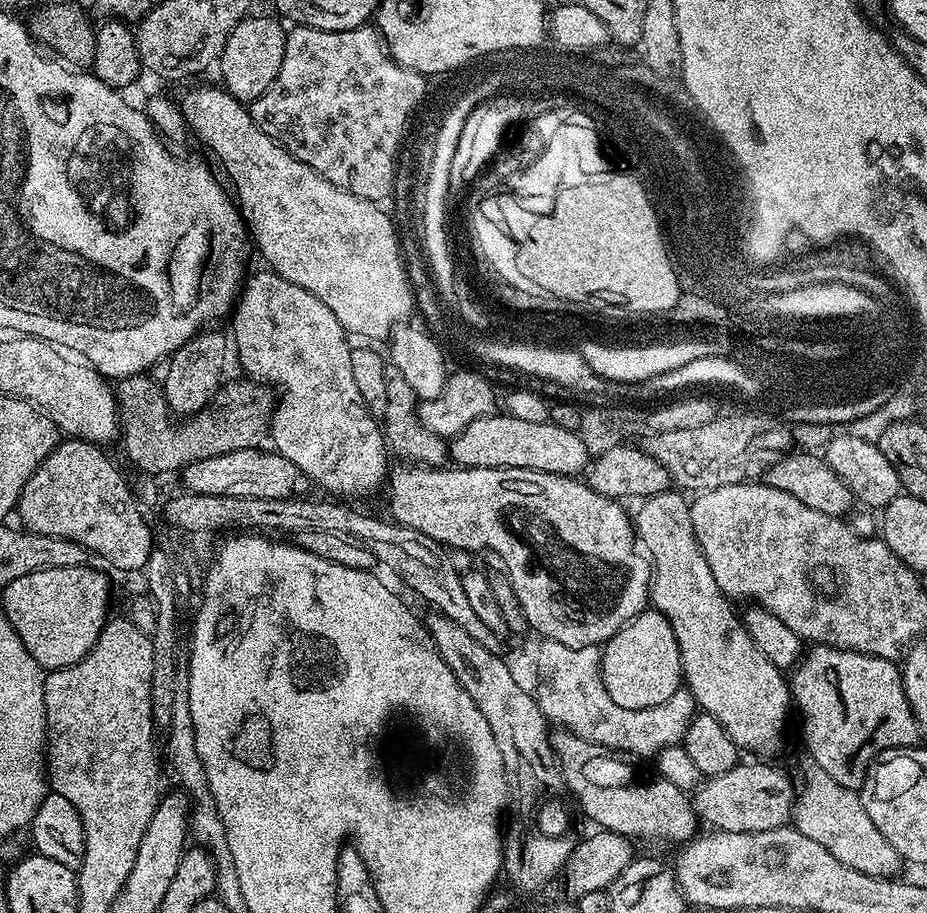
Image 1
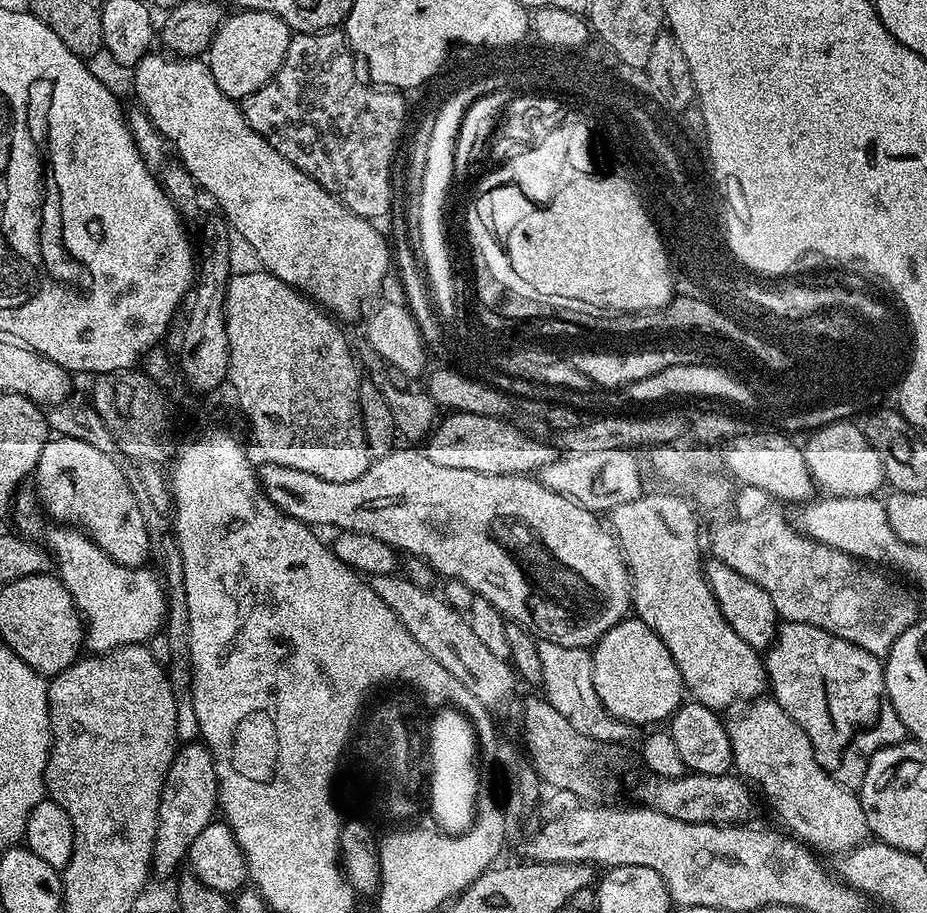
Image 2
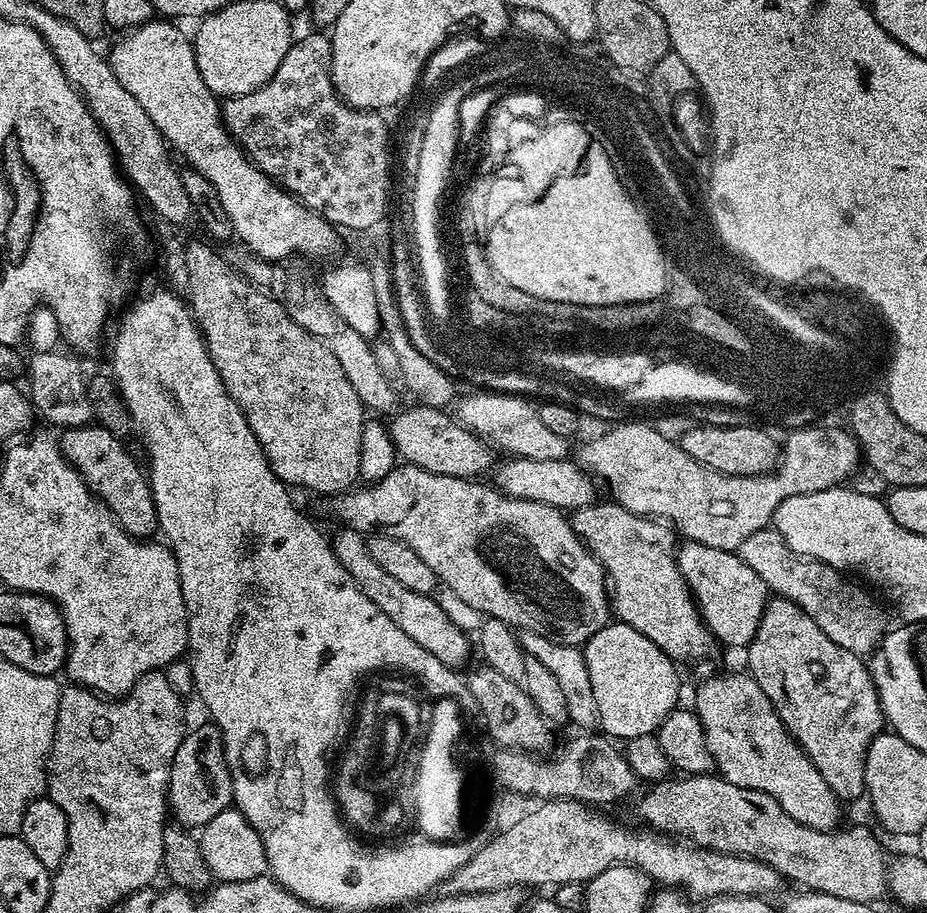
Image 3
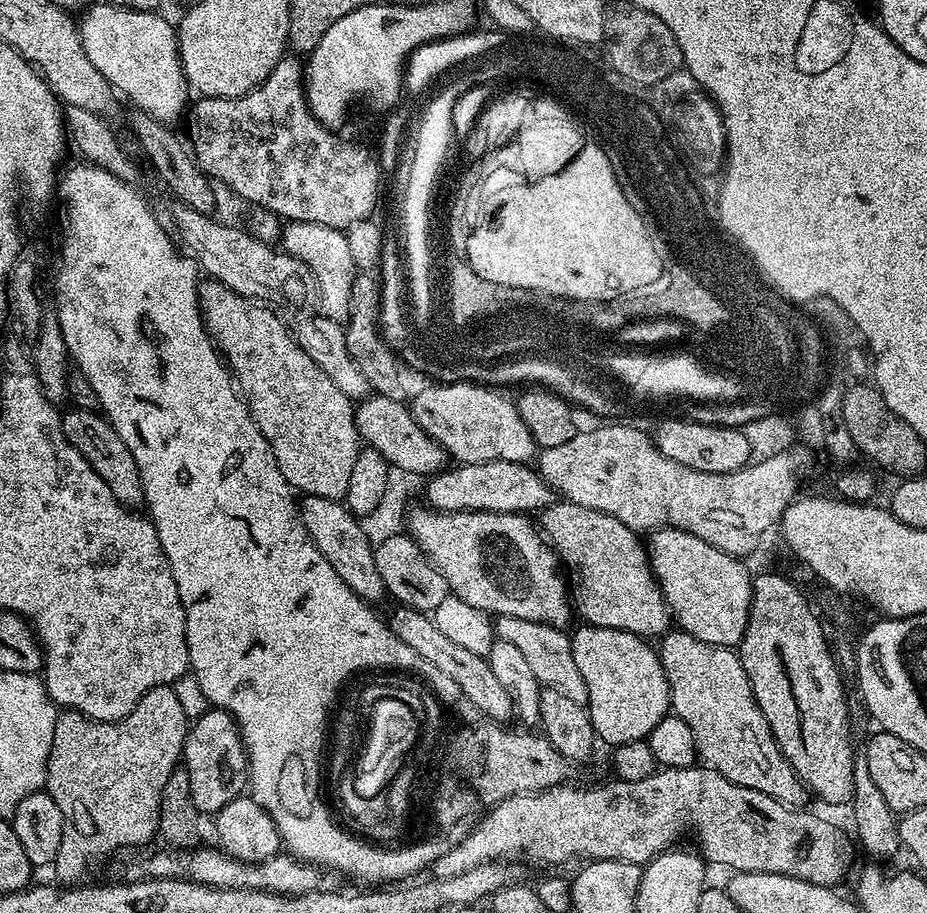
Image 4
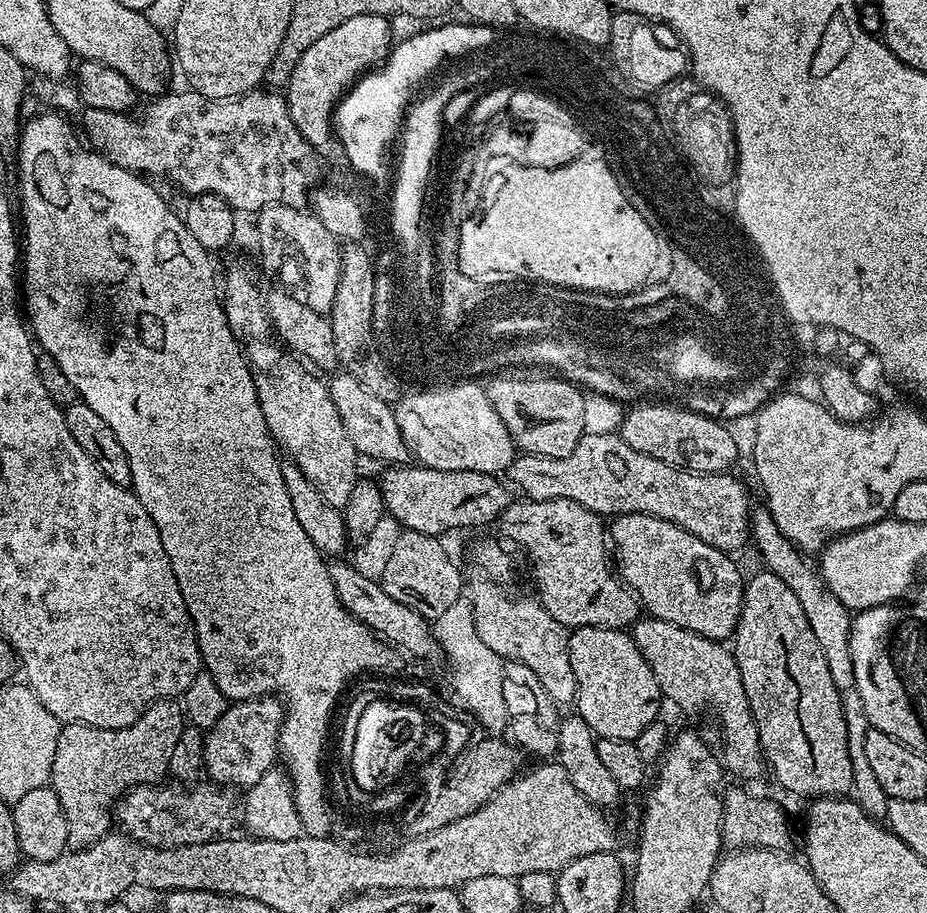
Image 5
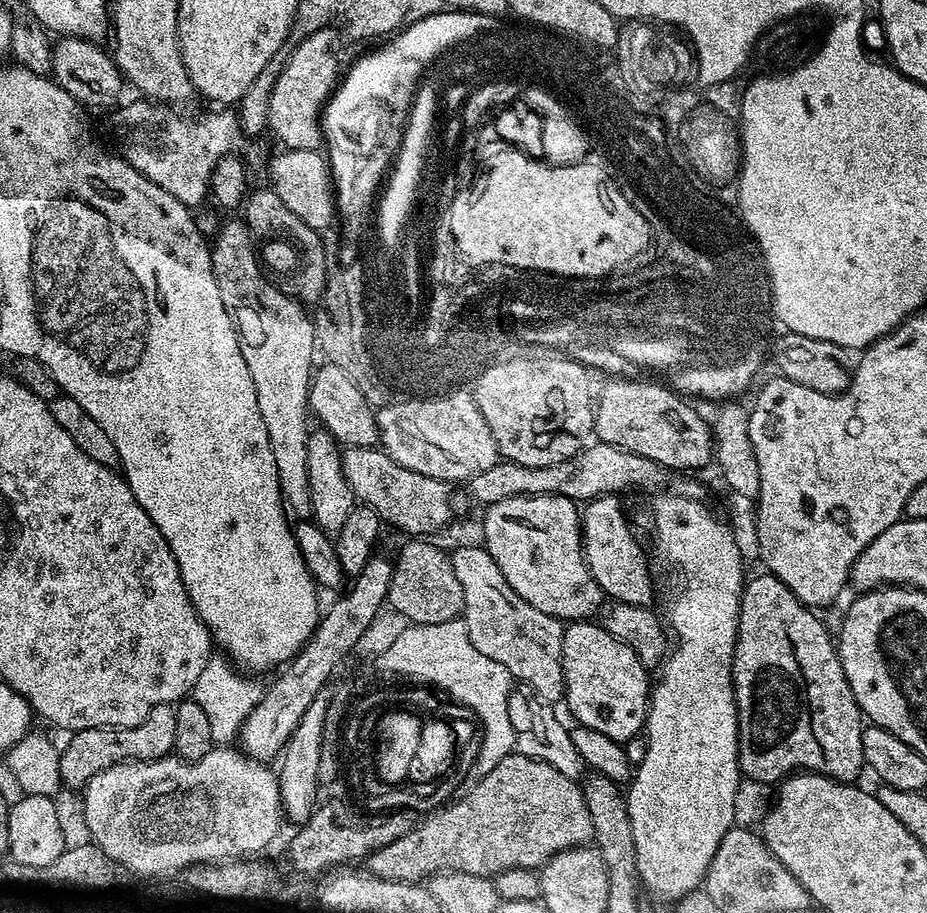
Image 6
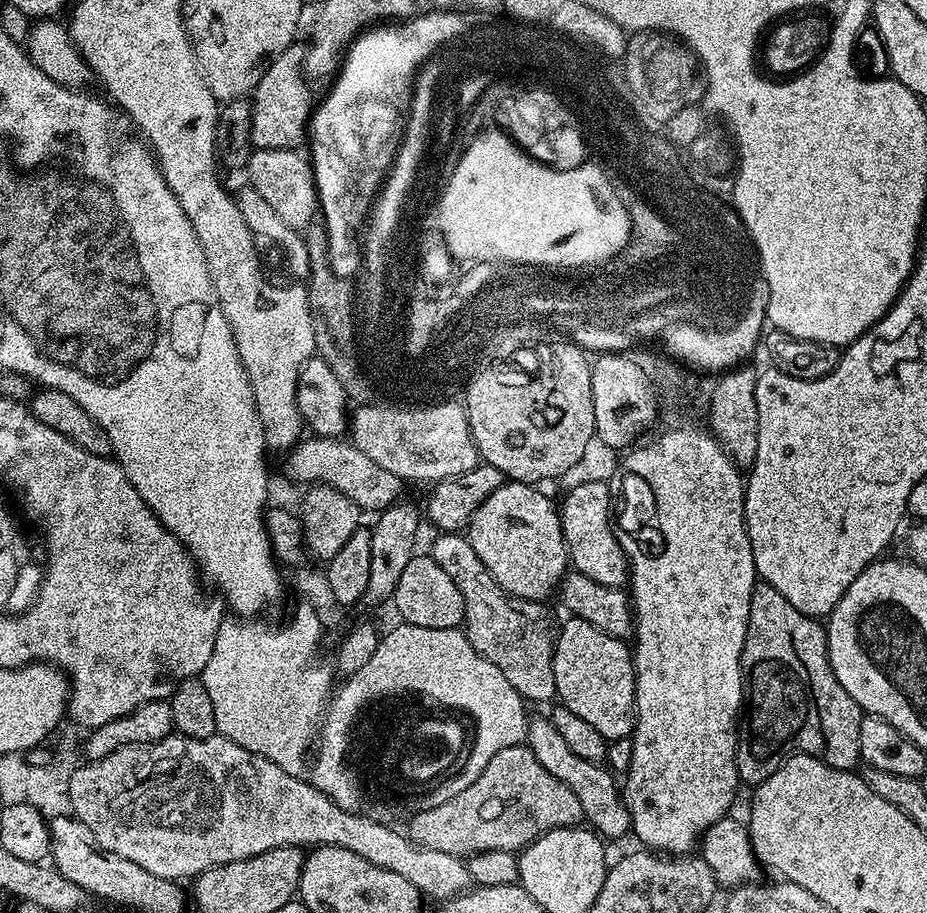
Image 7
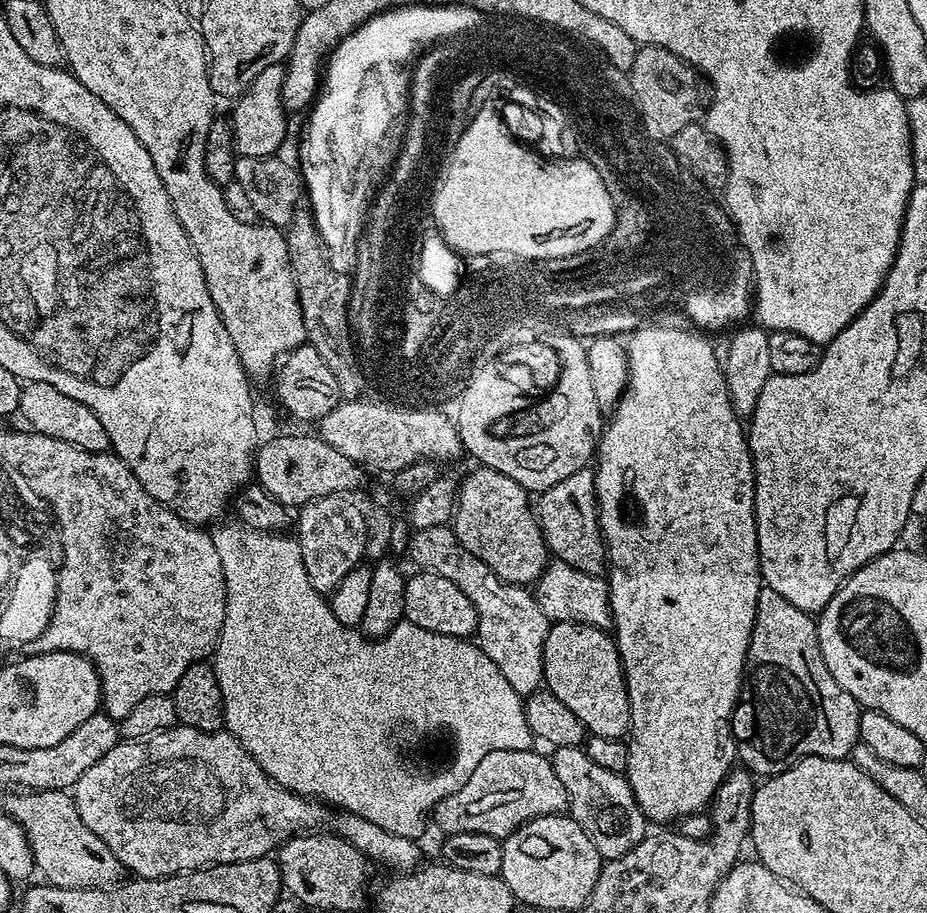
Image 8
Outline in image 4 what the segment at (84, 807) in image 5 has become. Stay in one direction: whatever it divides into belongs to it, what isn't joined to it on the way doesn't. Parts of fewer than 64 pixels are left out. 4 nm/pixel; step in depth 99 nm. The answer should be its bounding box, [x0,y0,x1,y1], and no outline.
[46,684,190,886]

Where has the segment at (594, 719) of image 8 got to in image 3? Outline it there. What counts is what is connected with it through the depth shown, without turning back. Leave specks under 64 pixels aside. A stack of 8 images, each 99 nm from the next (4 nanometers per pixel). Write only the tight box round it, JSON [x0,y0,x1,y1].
[582,622,680,742]

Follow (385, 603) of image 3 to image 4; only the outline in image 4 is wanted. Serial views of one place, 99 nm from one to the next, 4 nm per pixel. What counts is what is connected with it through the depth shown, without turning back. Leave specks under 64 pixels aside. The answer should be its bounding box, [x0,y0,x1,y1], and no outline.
[298,496,385,602]

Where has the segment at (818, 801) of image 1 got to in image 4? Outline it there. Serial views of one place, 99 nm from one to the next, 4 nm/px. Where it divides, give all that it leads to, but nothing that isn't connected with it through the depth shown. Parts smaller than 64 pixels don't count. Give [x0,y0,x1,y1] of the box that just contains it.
[658,630,810,808]

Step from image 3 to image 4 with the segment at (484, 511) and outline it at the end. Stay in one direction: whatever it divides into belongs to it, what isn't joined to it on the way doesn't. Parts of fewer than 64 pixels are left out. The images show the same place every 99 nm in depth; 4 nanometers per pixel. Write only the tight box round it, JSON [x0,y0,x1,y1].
[406,508,574,629]

